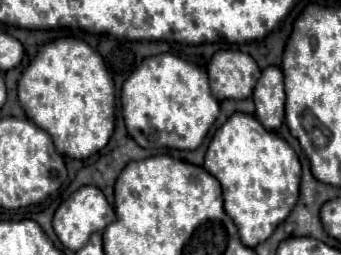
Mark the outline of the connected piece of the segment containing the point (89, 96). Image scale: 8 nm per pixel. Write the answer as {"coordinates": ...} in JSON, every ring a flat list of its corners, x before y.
{"coordinates":[[64,36,44,44,18,80,18,98,26,116,48,130,64,156,88,158,102,150,114,132,112,76,102,56,82,38]]}

